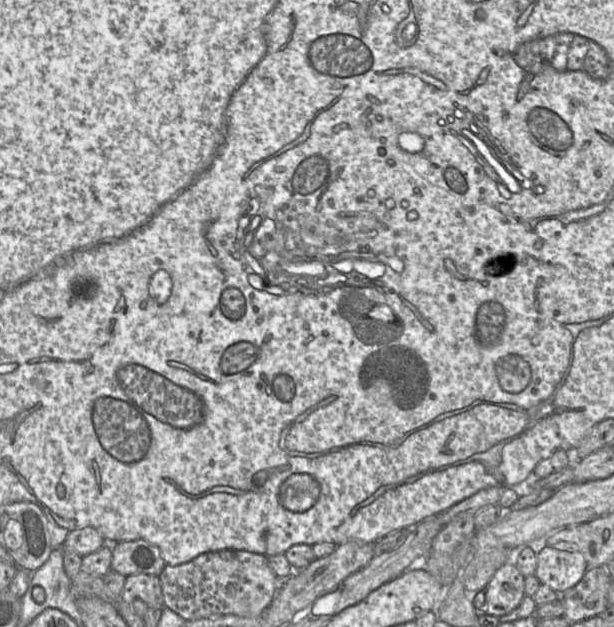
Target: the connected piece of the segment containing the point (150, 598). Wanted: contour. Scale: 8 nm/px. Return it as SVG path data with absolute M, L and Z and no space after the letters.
M136 574L126 577L119 600L132 604L135 599L143 600L148 607L162 609L164 599L159 576Z

